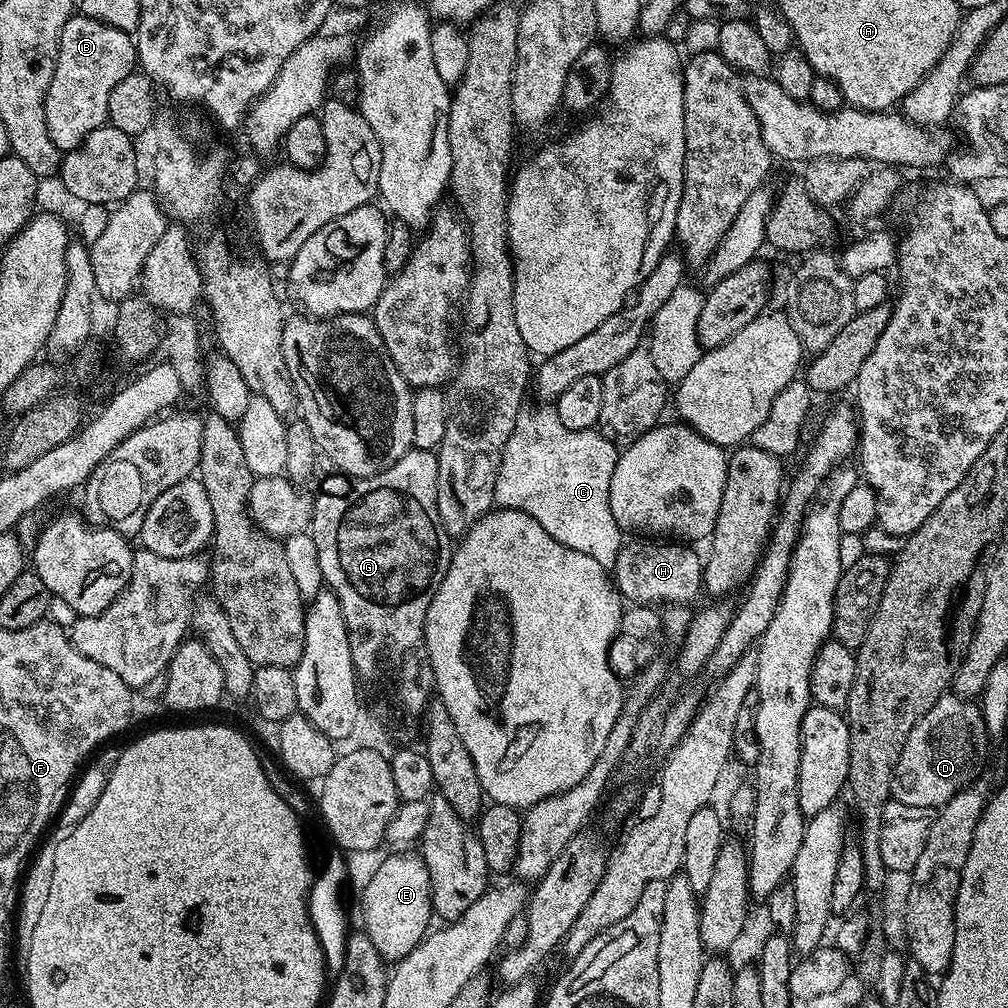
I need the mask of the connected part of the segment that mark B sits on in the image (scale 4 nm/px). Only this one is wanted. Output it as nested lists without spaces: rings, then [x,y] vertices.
[[[74,14],[66,22],[66,26],[62,26],[62,38],[58,46],[58,62],[54,66],[54,78],[50,78],[50,90],[46,90],[46,130],[50,130],[50,142],[54,142],[54,146],[60,148],[61,153],[69,152],[78,148],[85,138],[91,132],[105,127],[109,123],[107,106],[110,103],[110,94],[114,91],[114,86],[118,85],[127,75],[135,73],[138,68],[136,59],[136,42],[133,33],[123,32],[114,26],[106,26],[106,22],[94,22],[94,18],[86,18],[85,16]]]

